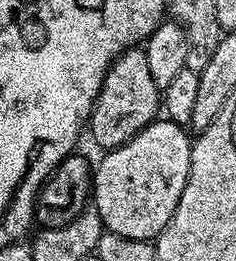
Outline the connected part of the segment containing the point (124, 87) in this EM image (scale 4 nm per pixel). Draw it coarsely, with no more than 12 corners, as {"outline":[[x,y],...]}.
{"outline":[[141,49],[109,66],[87,124],[101,149],[154,122],[162,92]]}

